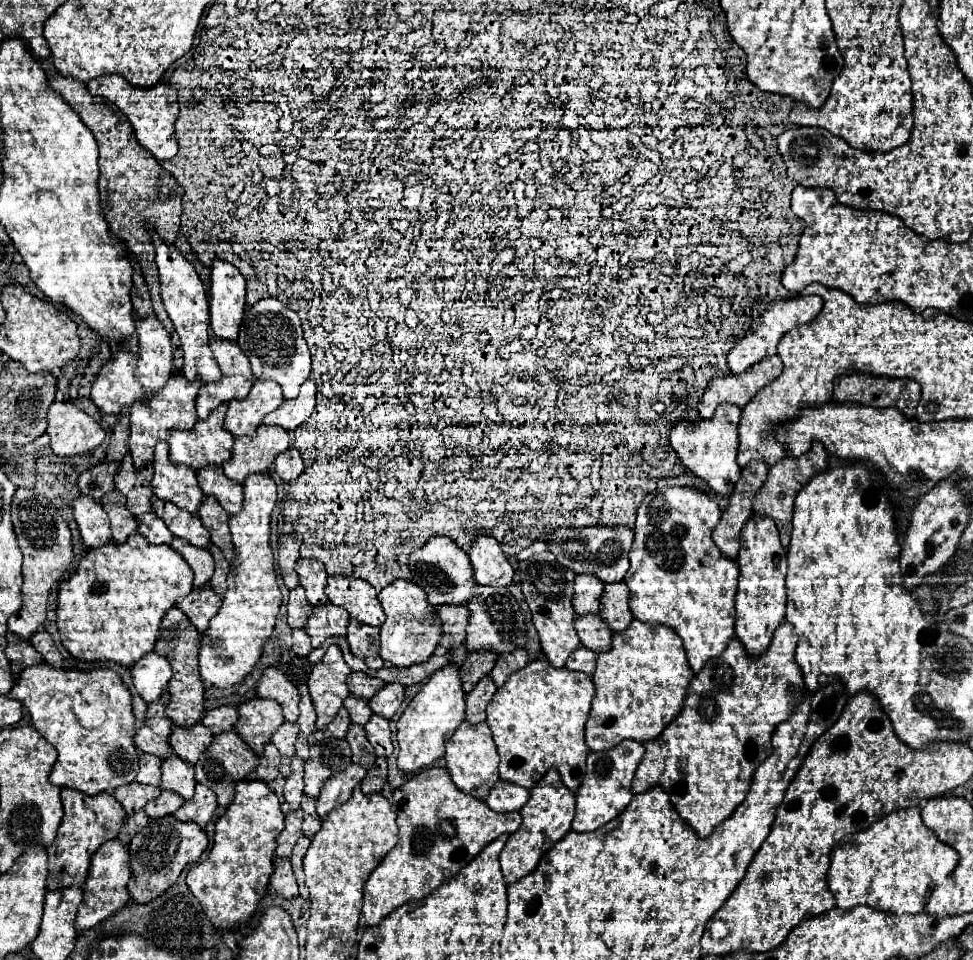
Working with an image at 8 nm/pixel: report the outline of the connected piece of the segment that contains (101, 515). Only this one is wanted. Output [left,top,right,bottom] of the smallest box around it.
[73,494,111,548]

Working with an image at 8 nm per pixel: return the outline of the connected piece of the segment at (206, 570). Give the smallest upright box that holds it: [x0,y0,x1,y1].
[169,538,215,586]

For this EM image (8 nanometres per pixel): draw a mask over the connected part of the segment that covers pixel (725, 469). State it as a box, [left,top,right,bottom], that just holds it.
[671,402,741,496]

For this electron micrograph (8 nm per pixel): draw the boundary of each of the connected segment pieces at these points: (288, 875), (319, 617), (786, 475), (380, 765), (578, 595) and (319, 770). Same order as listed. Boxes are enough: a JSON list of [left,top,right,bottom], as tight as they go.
[[271,856,299,898],[305,604,349,648],[753,440,827,548],[361,756,387,794],[573,574,603,614],[305,738,351,798]]

